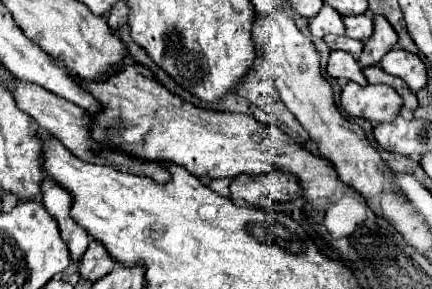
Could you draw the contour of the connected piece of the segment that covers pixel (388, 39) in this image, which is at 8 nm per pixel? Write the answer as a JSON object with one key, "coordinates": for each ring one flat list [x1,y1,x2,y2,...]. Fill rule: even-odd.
{"coordinates":[[373,16,373,24,375,24,373,36,365,42,363,54,359,58,359,64,363,68,373,66,373,64,379,64,381,58,389,50,393,50,393,46,397,44,397,32,393,30,393,26,383,16]]}

